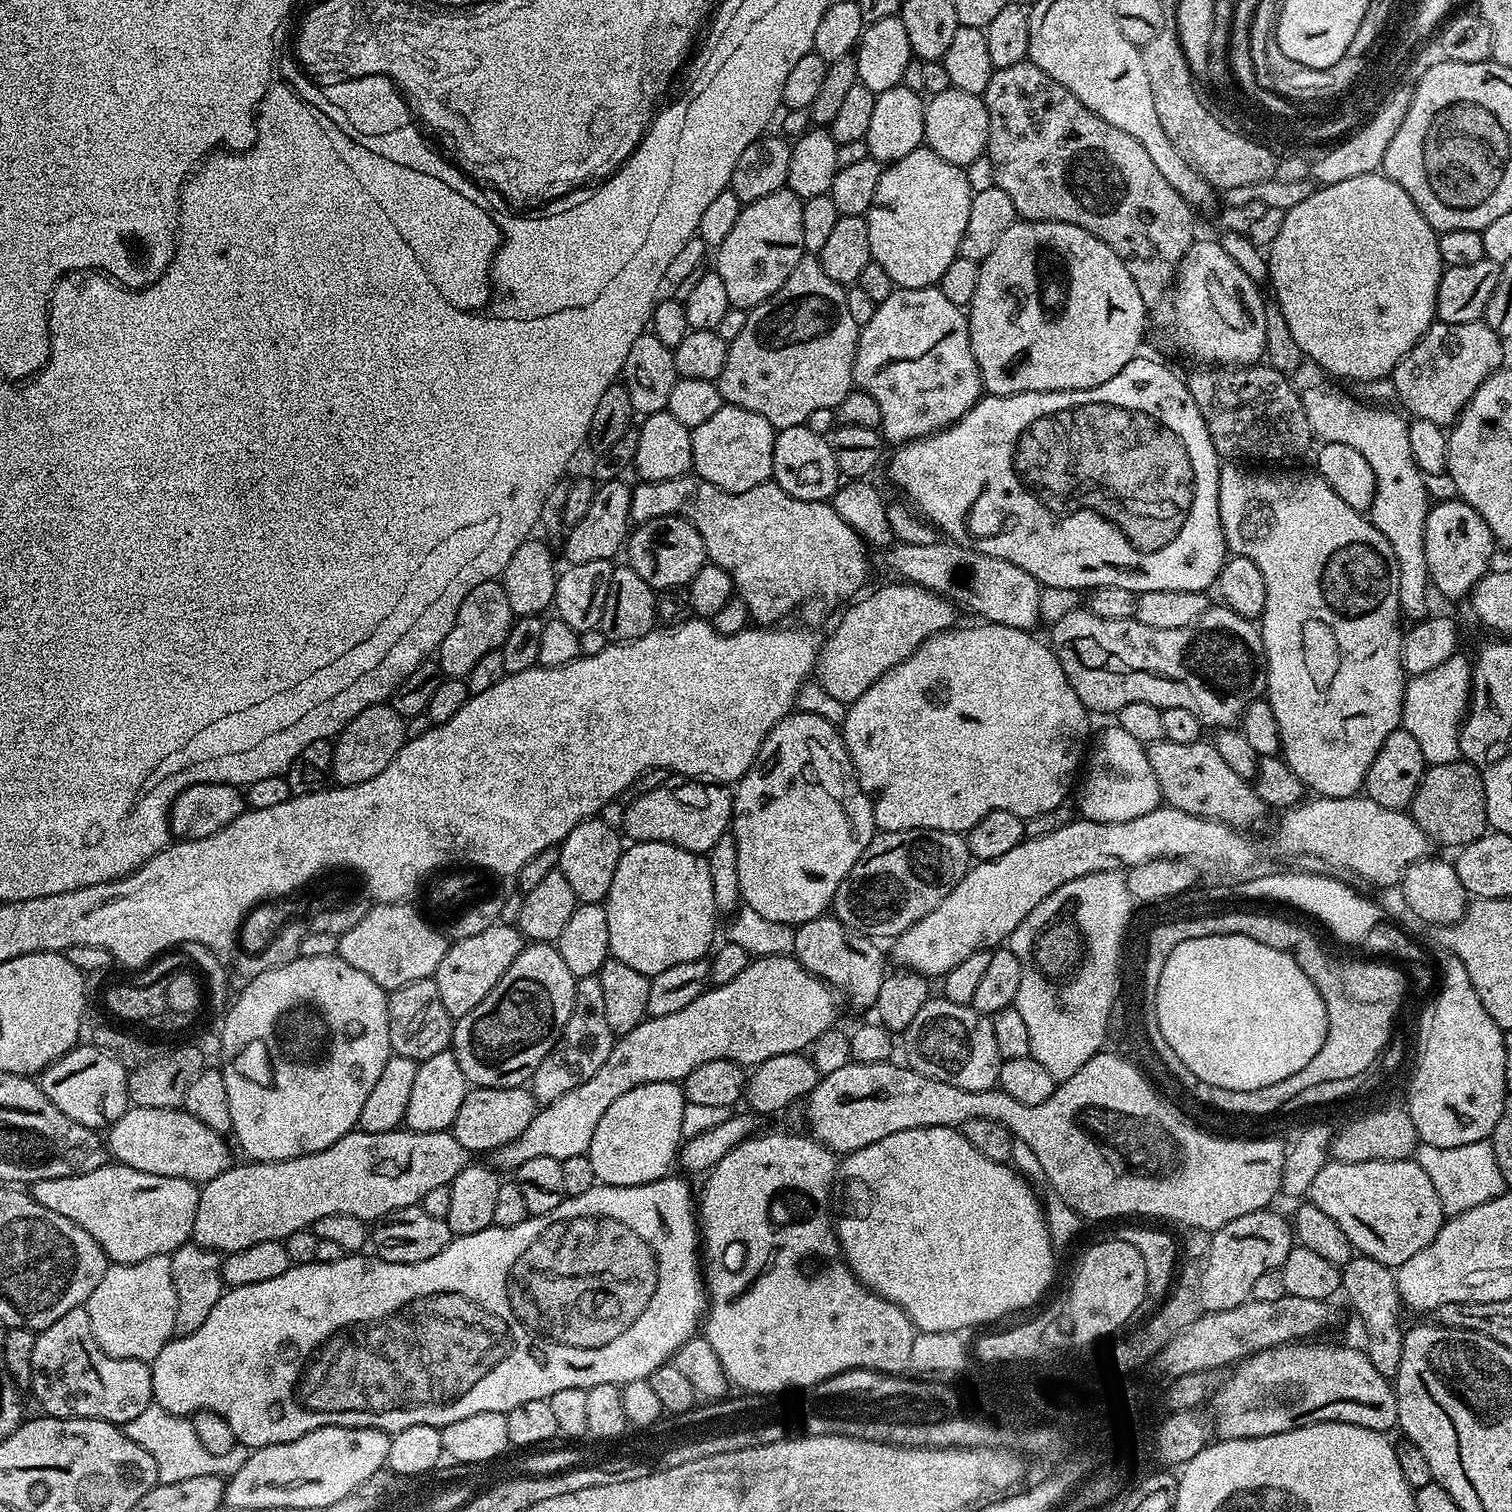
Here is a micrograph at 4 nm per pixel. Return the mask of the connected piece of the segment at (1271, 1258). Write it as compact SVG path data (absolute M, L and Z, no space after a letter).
M1272 1208L1253 1209L1250 1214L1232 1219L1211 1235L1206 1249L1206 1257L1209 1257L1207 1260L1205 1257L1203 1261L1196 1287L1196 1298L1204 1312L1234 1309L1244 1304L1251 1297L1254 1281L1259 1275L1283 1267L1289 1251L1294 1247L1294 1233L1287 1217L1282 1217L1273 1210Z

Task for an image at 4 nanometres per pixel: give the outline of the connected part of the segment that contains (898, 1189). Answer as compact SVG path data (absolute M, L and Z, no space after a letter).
M942 1126L898 1130L898 1134L882 1138L882 1142L874 1142L862 1150L847 1153L838 1164L839 1179L844 1179L844 1185L840 1188L840 1200L844 1205L841 1206L840 1213L835 1213L834 1216L836 1237L840 1243L844 1263L857 1280L866 1285L870 1291L894 1302L902 1309L920 1332L963 1333L964 1328L1000 1320L1011 1312L1020 1312L1023 1308L1038 1303L1056 1276L1056 1256L1052 1253L1054 1245L1048 1233L1048 1222L1042 1200L1040 1204L1035 1190L1012 1167L1011 1163L999 1164L978 1154L978 1150L974 1150L974 1146L966 1142L961 1132Z

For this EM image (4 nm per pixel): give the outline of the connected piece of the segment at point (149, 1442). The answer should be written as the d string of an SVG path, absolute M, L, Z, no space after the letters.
M155 1402L148 1404L142 1414L130 1418L130 1422L122 1427L130 1442L138 1442L138 1446L142 1446L142 1450L154 1458L156 1479L161 1484L183 1482L186 1478L202 1478L202 1474L227 1478L242 1470L242 1462L246 1462L250 1451L245 1444L238 1442L234 1450L229 1450L226 1454L209 1454L202 1446L189 1417L170 1414L170 1410Z

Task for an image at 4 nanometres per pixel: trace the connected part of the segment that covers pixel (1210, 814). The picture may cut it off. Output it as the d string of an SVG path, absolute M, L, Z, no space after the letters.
M1163 739L1147 745L1146 751L1167 807L1177 808L1191 816L1201 816L1203 820L1220 820L1241 830L1248 830L1266 813L1266 806L1258 798L1255 787L1249 781L1238 778L1238 774L1226 766L1215 743L1207 744L1201 739L1190 746L1181 746L1179 742Z

